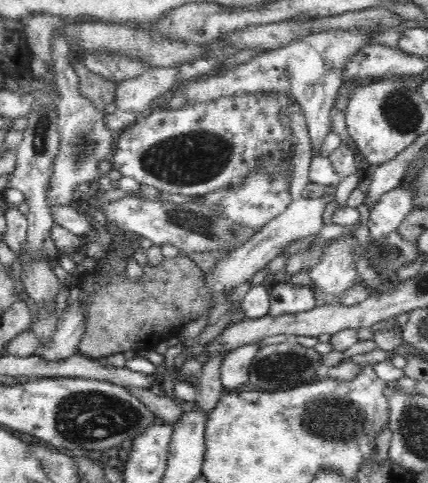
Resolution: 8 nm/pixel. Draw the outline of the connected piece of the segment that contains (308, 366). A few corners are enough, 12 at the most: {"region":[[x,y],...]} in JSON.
{"region":[[293,338],[265,345],[250,365],[258,391],[282,391],[323,373],[320,353]]}

